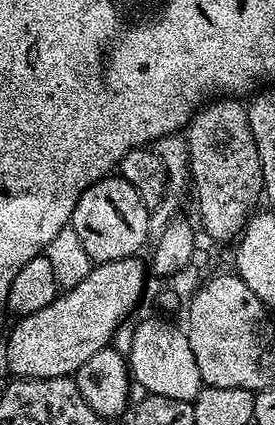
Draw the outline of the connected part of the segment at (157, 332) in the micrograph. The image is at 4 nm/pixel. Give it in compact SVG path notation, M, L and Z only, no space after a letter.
M160 318L164 320L142 320L139 322L139 324L135 323L133 325L134 333L132 334L132 346L130 347L130 351L128 353L128 363L130 366L130 374L133 380L133 383L136 383L144 389L145 392L147 392L149 395L155 396L156 394L162 395L163 398L180 398L181 400L188 400L188 401L194 401L196 398L196 394L198 391L200 391L201 388L203 388L203 383L200 376L199 367L196 366L196 359L195 355L192 354L192 349L189 345L189 338L187 338L185 331L180 327L180 329L177 328L174 324L169 324L169 319L166 318Z

